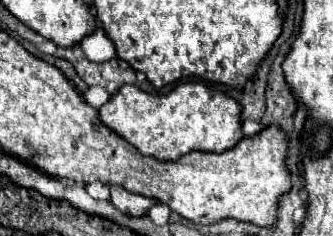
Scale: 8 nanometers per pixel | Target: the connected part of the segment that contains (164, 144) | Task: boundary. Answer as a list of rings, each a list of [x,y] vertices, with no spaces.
[[[180,83],[170,93],[150,95],[136,85],[124,85],[98,111],[100,121],[132,143],[142,155],[176,161],[190,151],[222,153],[242,139],[242,107],[238,101],[204,83]]]

